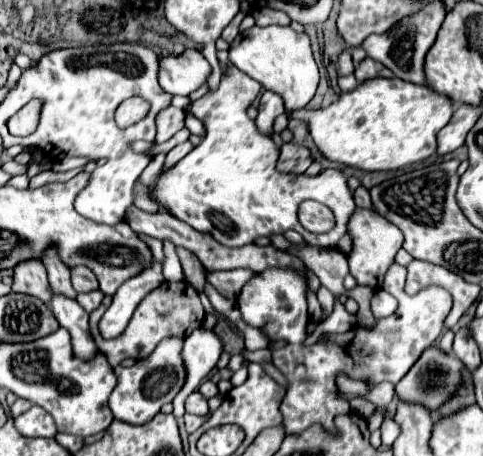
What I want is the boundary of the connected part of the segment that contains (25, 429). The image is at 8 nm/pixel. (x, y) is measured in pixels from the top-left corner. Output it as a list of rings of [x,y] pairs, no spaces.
[[[32,405],[26,413],[16,417],[16,429],[24,437],[54,437],[56,425],[52,421],[52,415],[44,413],[44,409]]]

